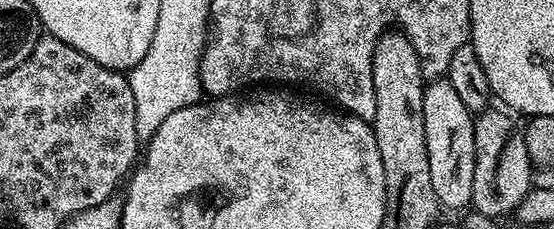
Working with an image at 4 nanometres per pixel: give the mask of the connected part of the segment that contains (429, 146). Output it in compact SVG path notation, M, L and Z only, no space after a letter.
M432 79L425 84L422 115L426 123L426 155L430 159L430 180L445 210L464 211L471 206L474 191L474 114L462 103L458 91L447 79Z

